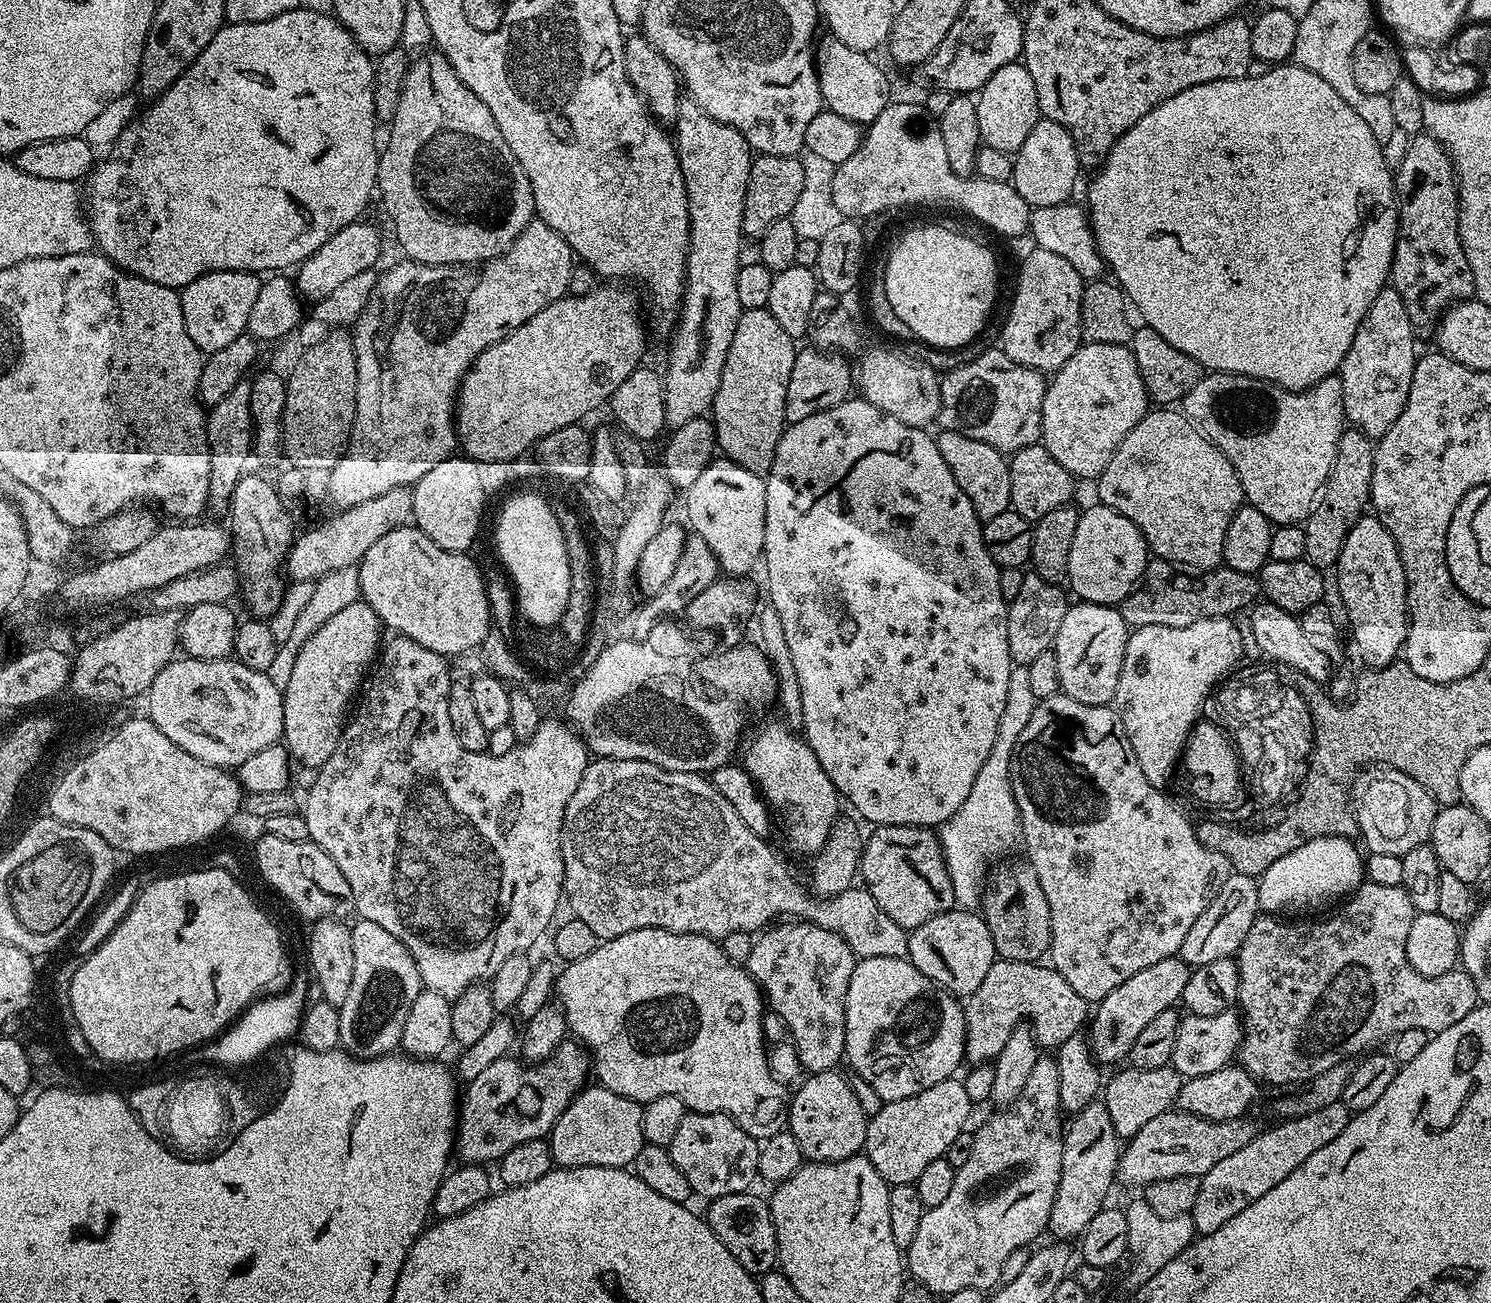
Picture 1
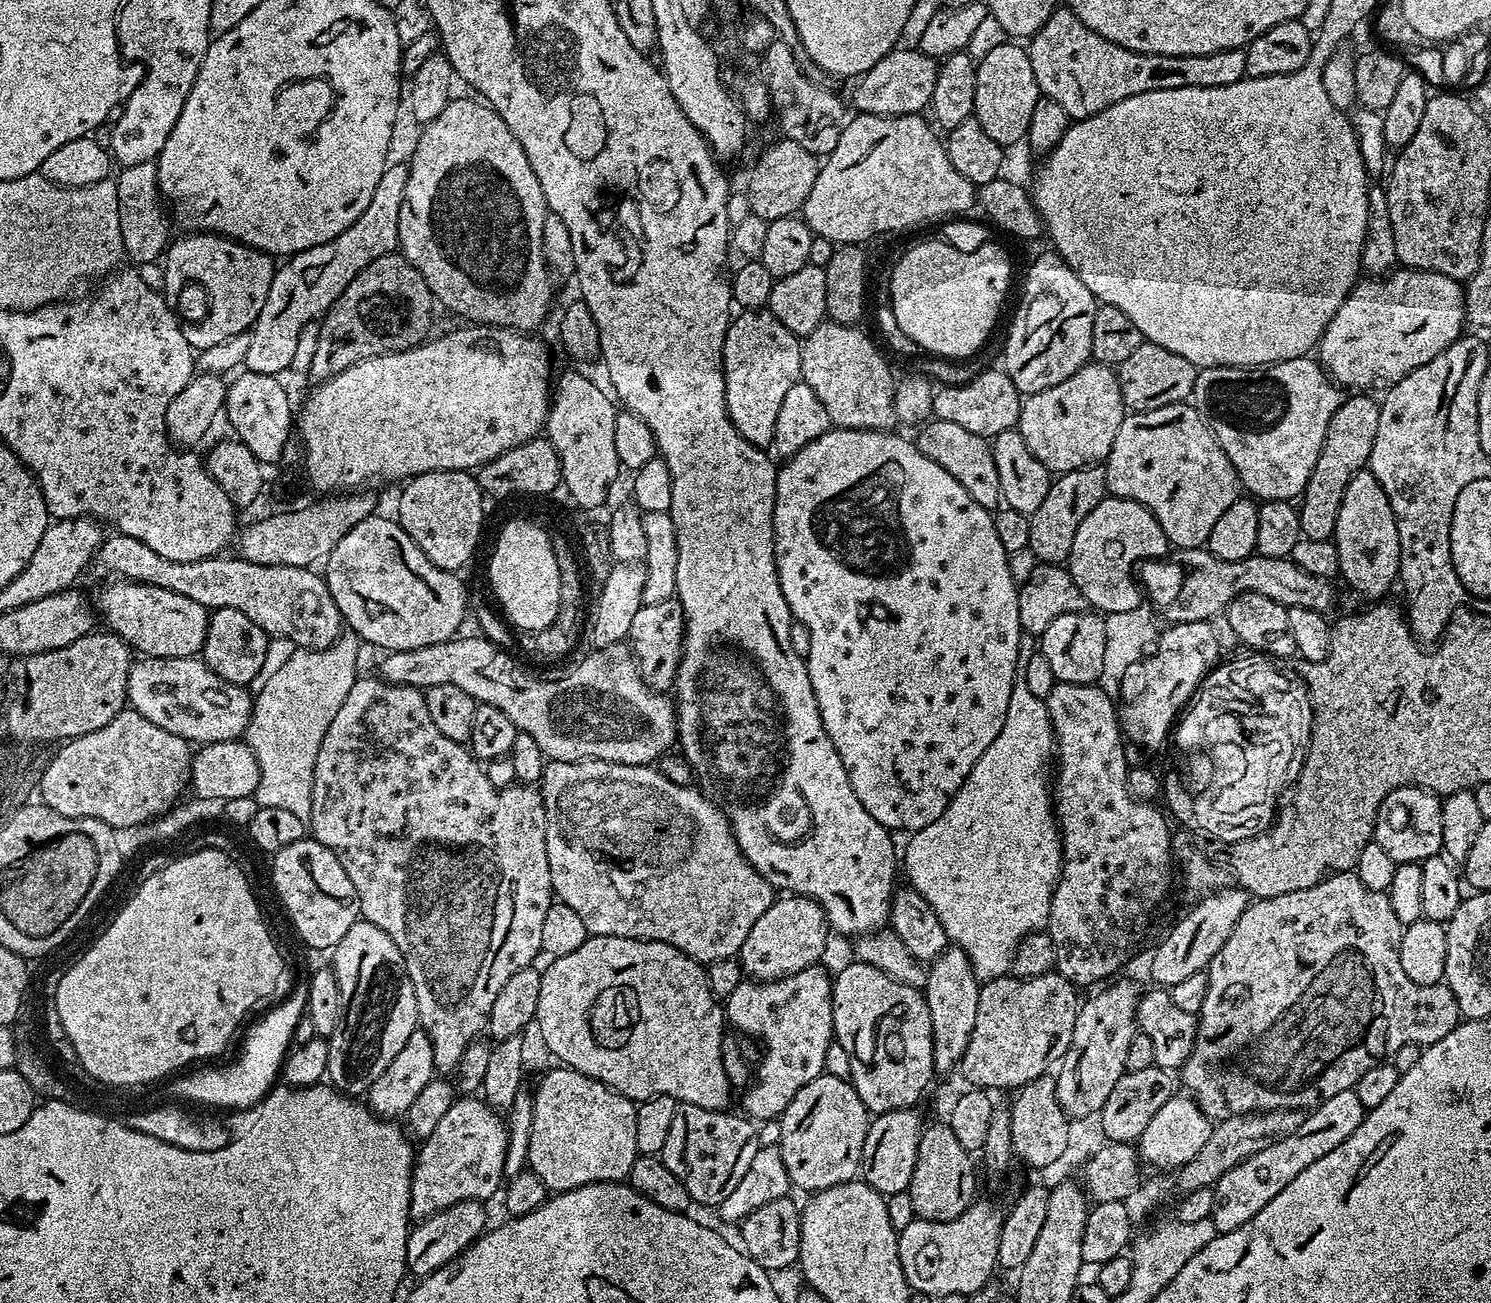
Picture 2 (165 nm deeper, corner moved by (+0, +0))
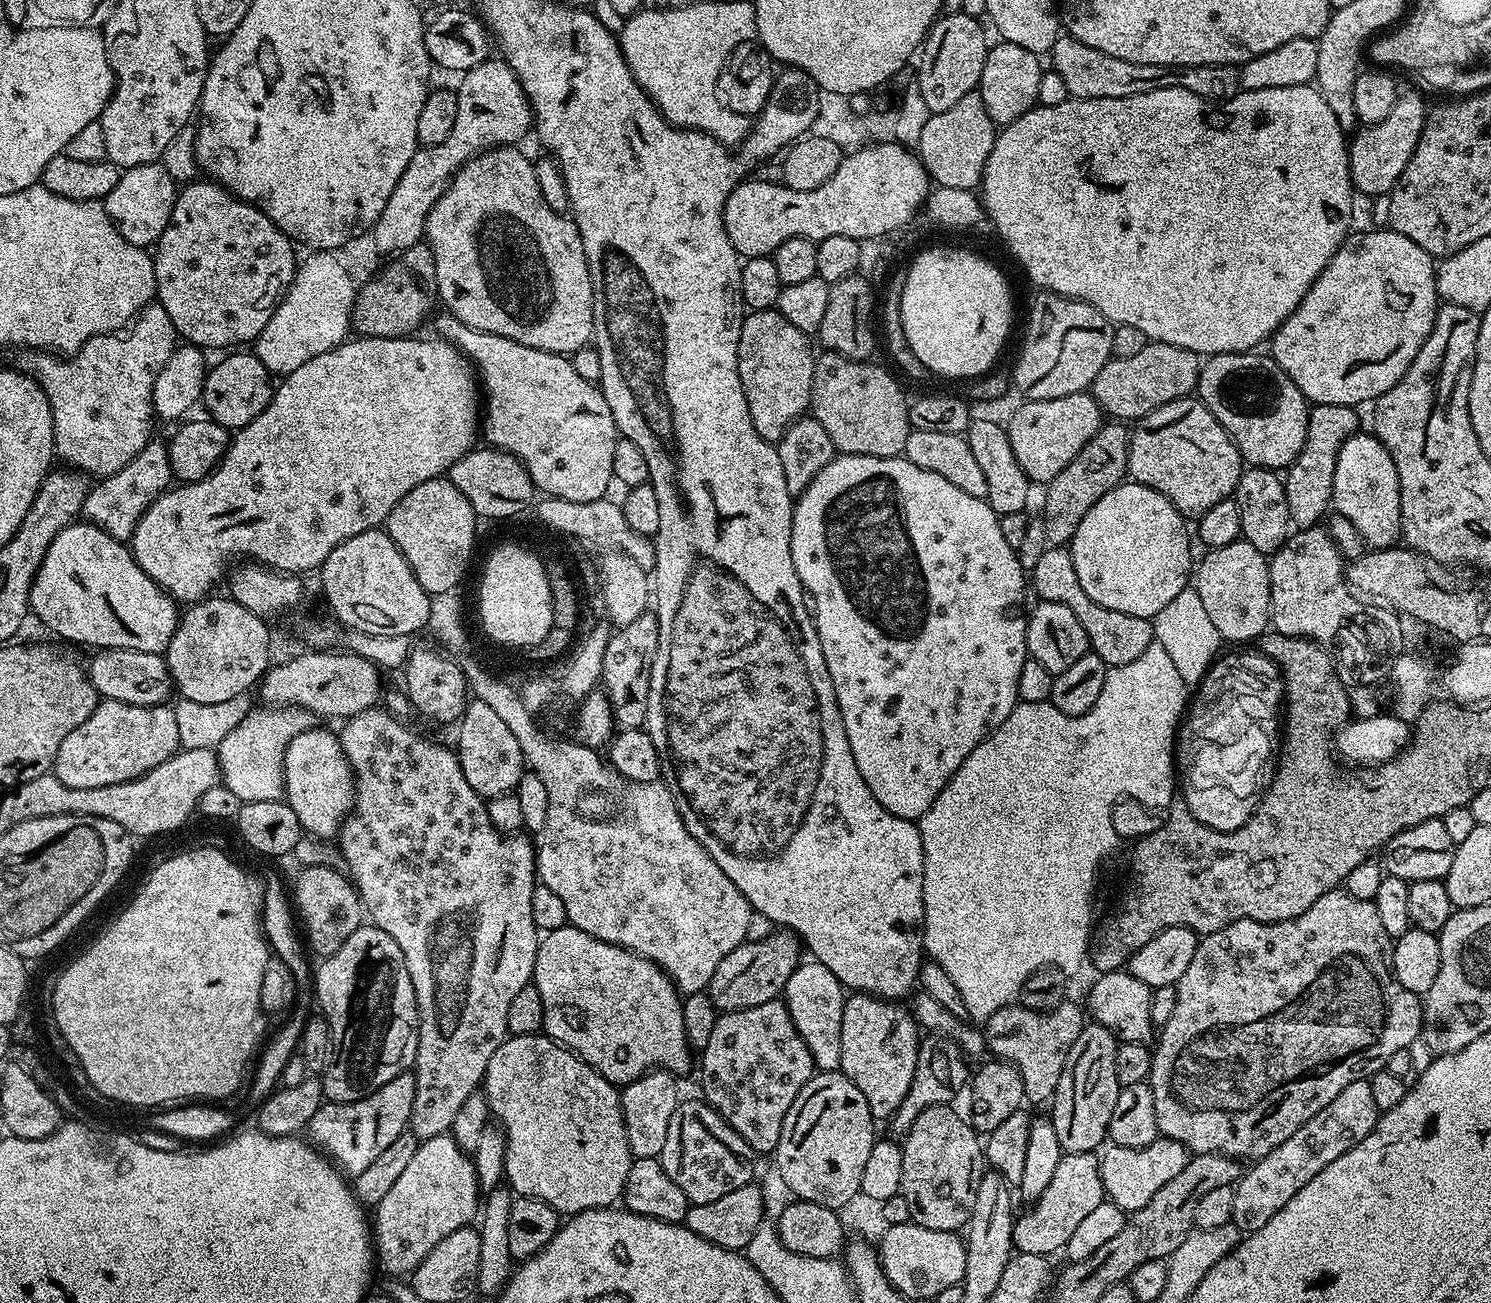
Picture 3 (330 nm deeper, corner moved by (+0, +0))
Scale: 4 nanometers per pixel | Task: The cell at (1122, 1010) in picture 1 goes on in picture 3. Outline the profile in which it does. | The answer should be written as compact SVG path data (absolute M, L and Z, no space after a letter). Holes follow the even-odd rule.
M1088 1022L1078 1034L1078 1042L1070 1046L1062 1078L1058 1078L1056 1094L1050 1101L1050 1119L1054 1126L1054 1134L1058 1134L1061 1153L1095 1153L1105 1143L1110 1114L1114 1114L1114 1102L1118 1102L1121 1089L1118 1074L1114 1074L1117 1043L1117 1036L1109 1028Z

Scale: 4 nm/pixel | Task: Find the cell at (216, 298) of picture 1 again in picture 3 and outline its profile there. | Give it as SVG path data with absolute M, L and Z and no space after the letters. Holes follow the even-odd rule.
M197 178L177 191L169 224L154 245L155 299L170 314L170 322L174 322L177 333L187 343L204 350L247 345L244 343L255 341L266 322L270 322L274 310L288 293L296 276L295 250L294 241L278 230L260 208L238 199L211 179Z

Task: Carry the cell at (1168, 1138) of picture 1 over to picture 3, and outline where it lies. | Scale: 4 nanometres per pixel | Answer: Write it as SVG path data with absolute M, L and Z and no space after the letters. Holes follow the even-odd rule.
M1070 1152L1061 1155L1050 1186L1037 1200L1031 1201L1029 1212L1015 1217L1012 1225L1012 1242L1016 1252L1042 1254L1051 1257L1052 1252L1067 1249L1070 1234L1097 1206L1105 1203L1100 1161L1090 1152Z

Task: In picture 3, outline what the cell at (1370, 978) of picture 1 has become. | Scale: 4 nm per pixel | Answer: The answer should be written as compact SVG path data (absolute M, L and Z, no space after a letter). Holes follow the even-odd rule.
M1347 890L1322 894L1322 898L1318 898L1318 902L1314 902L1306 914L1298 914L1298 918L1273 924L1239 920L1230 922L1230 926L1217 932L1201 935L1194 958L1190 958L1190 966L1186 966L1186 974L1182 974L1180 981L1175 984L1174 1014L1170 1014L1170 1022L1159 1029L1158 1039L1152 1048L1152 1065L1146 1083L1154 1094L1157 1133L1178 1141L1192 1154L1220 1152L1224 1156L1255 1162L1261 1156L1270 1154L1274 1146L1282 1146L1282 1142L1286 1142L1294 1130L1310 1122L1318 1110L1330 1106L1330 1102L1334 1102L1334 1098L1338 1098L1338 1094L1342 1094L1350 1082L1368 1080L1387 1065L1390 1054L1408 1048L1415 1040L1421 1039L1424 1005L1421 997L1415 996L1396 981L1396 975L1392 973L1393 943L1394 938L1386 934L1382 927L1375 900L1354 898Z

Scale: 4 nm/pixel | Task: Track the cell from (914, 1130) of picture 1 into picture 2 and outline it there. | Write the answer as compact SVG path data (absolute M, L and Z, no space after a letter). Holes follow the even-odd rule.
M911 1107L881 1112L868 1125L866 1142L862 1146L860 1171L864 1183L885 1198L907 1192L910 1186L914 1162L918 1158L918 1142L926 1127L926 1120L916 1111L915 1107Z

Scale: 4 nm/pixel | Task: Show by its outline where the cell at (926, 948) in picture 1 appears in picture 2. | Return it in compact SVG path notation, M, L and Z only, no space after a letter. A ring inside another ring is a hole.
M949 946L928 968L928 981L923 988L924 1000L930 1010L932 1037L934 1038L934 1066L936 1072L948 1072L959 1065L964 1057L966 1042L974 1030L974 1017L978 1014L978 994L982 981L972 969L972 963L962 949Z

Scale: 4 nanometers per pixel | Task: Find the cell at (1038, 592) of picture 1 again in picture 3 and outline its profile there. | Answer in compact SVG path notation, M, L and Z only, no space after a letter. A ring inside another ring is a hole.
M1048 547L1038 566L1030 570L1030 588L1031 591L1033 588L1037 592L1040 600L1058 602L1074 613L1074 618L1082 622L1082 630L1086 630L1090 651L1098 654L1098 658L1102 658L1102 662L1109 668L1134 662L1134 658L1138 658L1138 654L1142 654L1142 650L1146 650L1146 646L1154 642L1152 621L1149 617L1122 614L1122 610L1110 610L1094 602L1094 598L1090 598L1086 590L1082 590L1082 582L1078 582L1078 570L1074 570L1074 558L1067 547Z

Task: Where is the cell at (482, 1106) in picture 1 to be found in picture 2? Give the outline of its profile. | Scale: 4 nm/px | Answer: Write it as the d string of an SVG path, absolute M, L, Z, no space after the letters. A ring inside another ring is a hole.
M472 1094L461 1095L446 1110L438 1127L422 1141L414 1156L410 1190L413 1221L425 1220L438 1210L446 1210L446 1206L454 1206L454 1202L488 1202L501 1191L506 1180L503 1162L508 1133L505 1121L498 1117L491 1105Z

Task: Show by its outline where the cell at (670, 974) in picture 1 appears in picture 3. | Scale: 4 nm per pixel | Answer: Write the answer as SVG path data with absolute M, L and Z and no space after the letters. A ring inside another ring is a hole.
M565 926L543 933L536 951L532 983L542 994L543 1031L551 1040L568 1048L610 1083L623 1086L649 1070L673 1074L693 1071L694 1052L688 1046L682 1022L682 996L672 979L654 962L629 948L596 940L582 930Z

